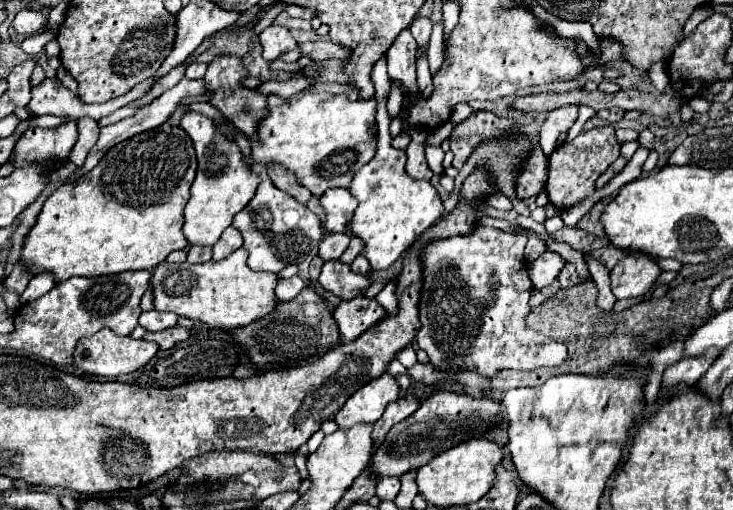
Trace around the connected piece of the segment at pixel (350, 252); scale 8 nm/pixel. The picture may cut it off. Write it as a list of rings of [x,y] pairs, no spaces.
[[[350,235],[352,237],[352,241],[350,241],[350,245],[348,245],[348,249],[342,253],[342,257],[340,257],[340,261],[342,263],[352,263],[360,253],[362,253],[362,249],[364,249],[364,245],[362,245],[362,241],[358,239],[358,237],[354,237],[354,235]]]

